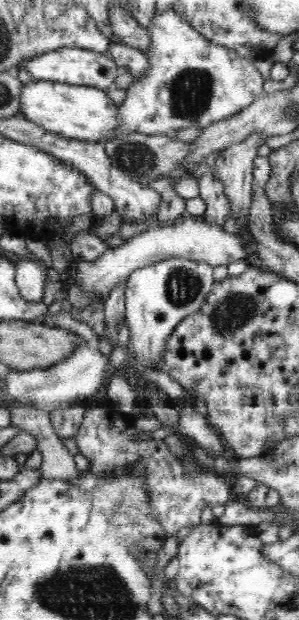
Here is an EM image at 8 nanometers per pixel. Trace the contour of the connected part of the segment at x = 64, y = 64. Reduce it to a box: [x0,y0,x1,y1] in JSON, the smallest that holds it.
[18,47,118,90]

